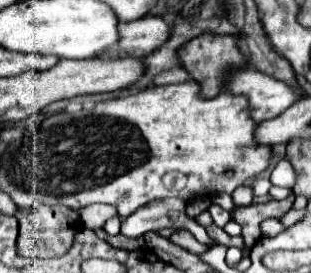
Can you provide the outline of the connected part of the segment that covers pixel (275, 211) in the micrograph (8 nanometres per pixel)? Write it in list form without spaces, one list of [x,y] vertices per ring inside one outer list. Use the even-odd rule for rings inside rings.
[[[287,197],[283,201],[267,201],[267,203],[253,203],[247,207],[237,207],[233,211],[233,221],[243,227],[243,257],[249,255],[251,247],[261,237],[261,221],[265,219],[281,219],[289,209],[293,207],[293,197]]]

